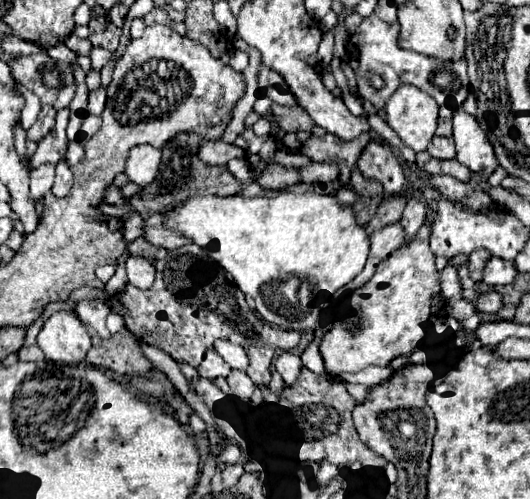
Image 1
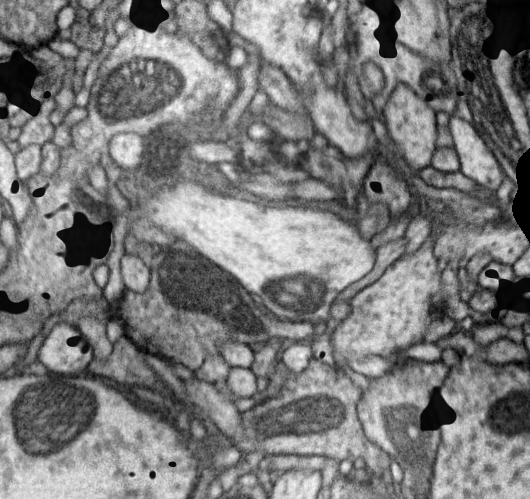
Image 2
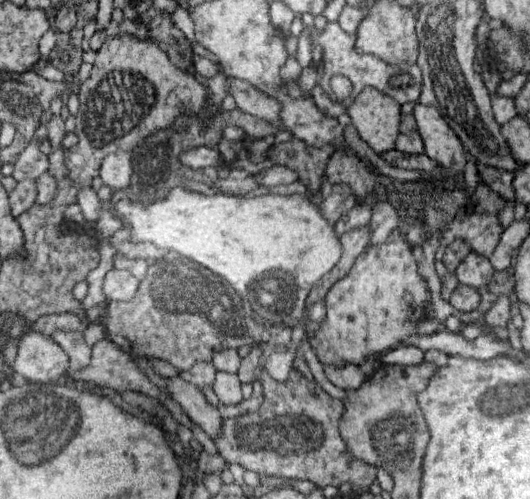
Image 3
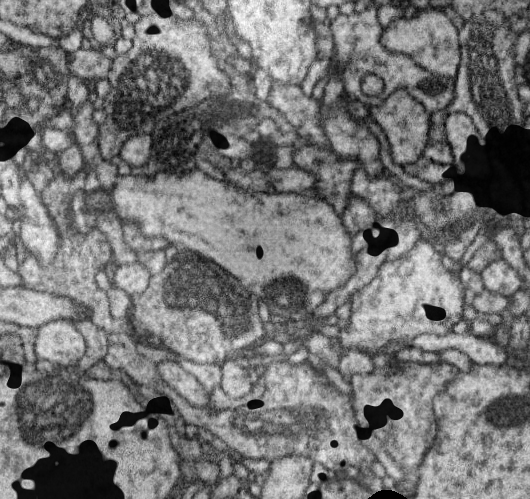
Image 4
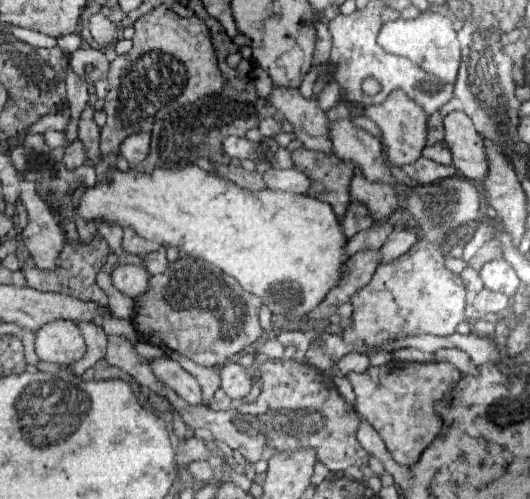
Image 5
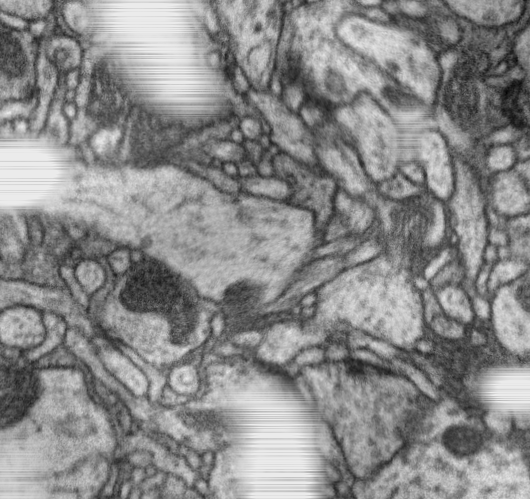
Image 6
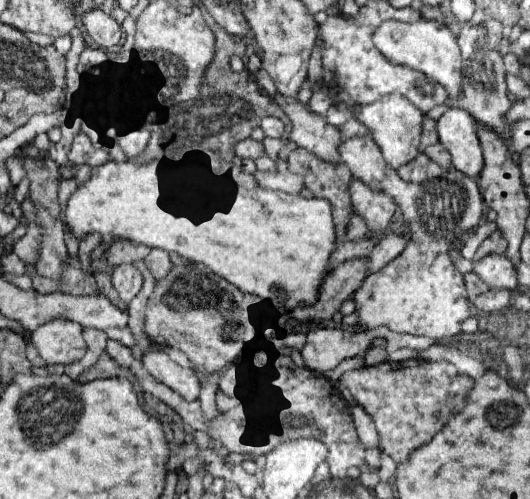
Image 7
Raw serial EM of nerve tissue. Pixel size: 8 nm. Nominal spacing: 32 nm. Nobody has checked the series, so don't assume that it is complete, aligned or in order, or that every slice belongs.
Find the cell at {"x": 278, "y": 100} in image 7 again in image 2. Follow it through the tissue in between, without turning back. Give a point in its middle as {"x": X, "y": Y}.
{"x": 272, "y": 80}

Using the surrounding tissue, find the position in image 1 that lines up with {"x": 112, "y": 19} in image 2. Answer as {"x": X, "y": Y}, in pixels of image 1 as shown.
{"x": 127, "y": 17}

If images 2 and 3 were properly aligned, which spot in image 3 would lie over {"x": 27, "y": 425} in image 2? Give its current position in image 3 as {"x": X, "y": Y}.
{"x": 17, "y": 438}

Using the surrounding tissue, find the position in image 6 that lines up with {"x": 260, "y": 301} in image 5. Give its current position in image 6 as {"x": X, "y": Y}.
{"x": 214, "y": 305}

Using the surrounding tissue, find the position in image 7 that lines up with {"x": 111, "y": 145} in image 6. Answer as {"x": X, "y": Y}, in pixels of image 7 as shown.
{"x": 140, "y": 148}

